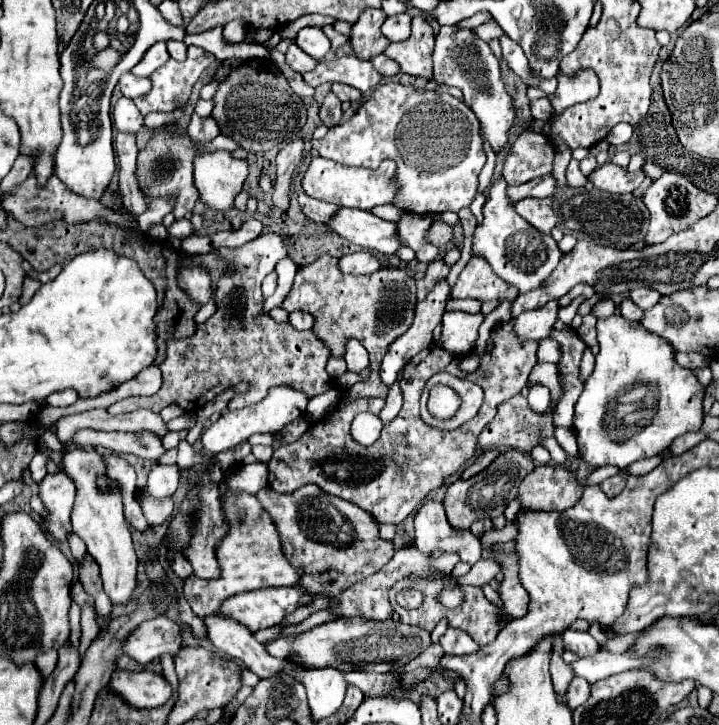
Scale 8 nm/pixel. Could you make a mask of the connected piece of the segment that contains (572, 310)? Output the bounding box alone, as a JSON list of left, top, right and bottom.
[558,300,582,324]

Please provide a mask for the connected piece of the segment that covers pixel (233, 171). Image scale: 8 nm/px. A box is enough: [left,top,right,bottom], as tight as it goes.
[193,150,248,210]

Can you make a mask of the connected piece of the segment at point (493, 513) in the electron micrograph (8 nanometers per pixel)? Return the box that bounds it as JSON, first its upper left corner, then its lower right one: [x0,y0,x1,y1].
[434,450,536,532]

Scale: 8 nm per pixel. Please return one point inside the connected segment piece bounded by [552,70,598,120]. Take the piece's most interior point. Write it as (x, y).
(583, 86)

